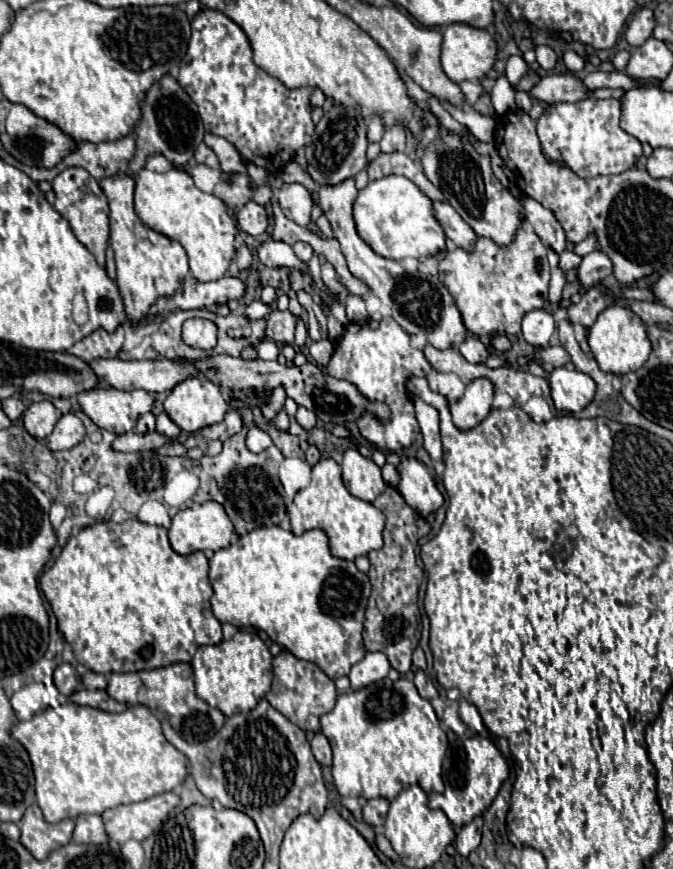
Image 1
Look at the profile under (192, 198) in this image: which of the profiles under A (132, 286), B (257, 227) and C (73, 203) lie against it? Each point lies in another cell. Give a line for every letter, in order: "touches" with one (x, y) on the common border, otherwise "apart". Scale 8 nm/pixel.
A: touches (156, 230)
B: touches (236, 223)
C: apart

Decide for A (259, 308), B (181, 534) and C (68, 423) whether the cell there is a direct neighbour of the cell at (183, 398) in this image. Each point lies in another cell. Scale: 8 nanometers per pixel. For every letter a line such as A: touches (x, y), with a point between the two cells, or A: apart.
A: apart
B: apart
C: apart

